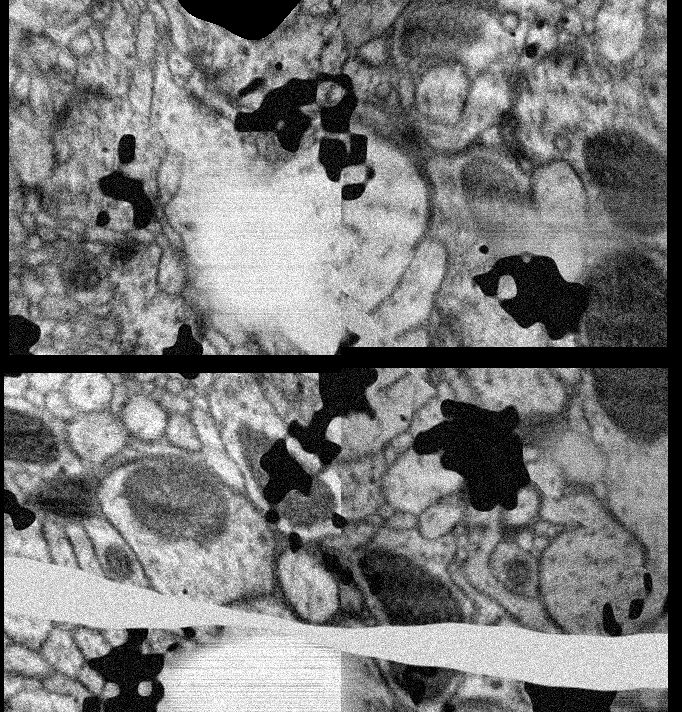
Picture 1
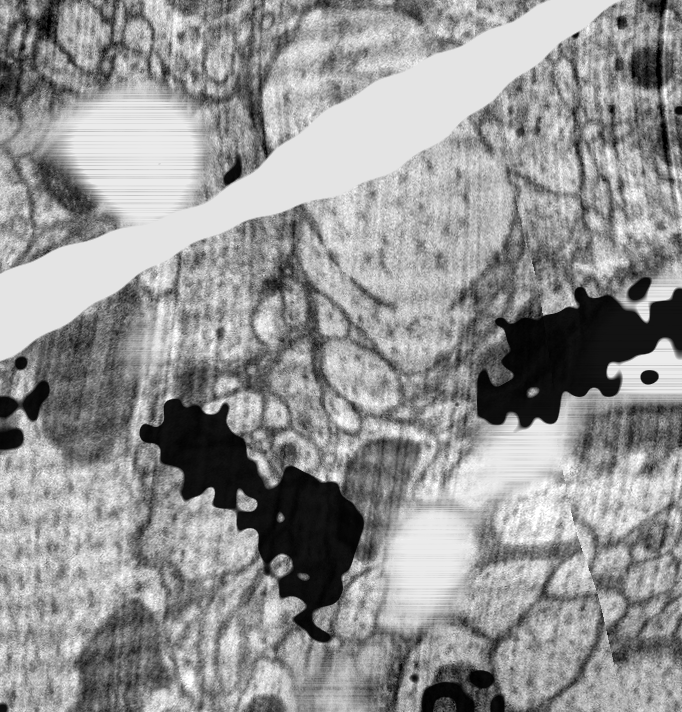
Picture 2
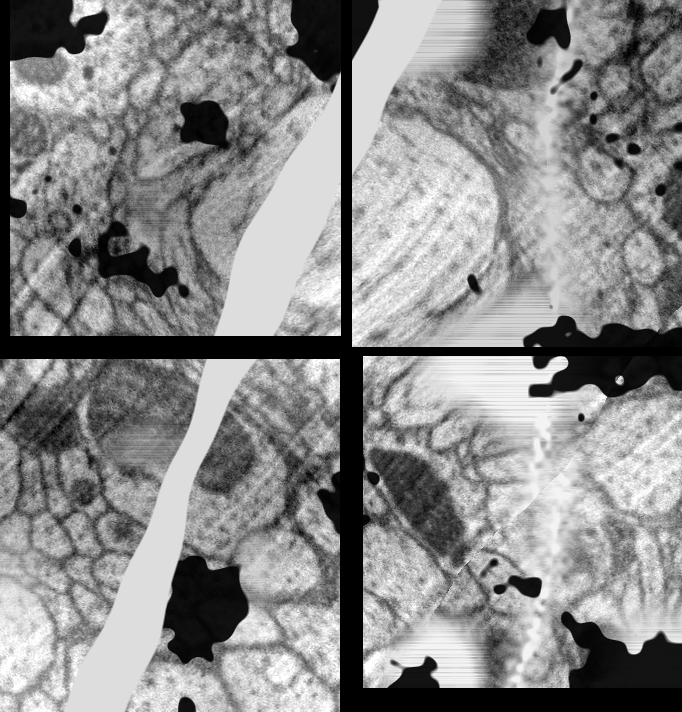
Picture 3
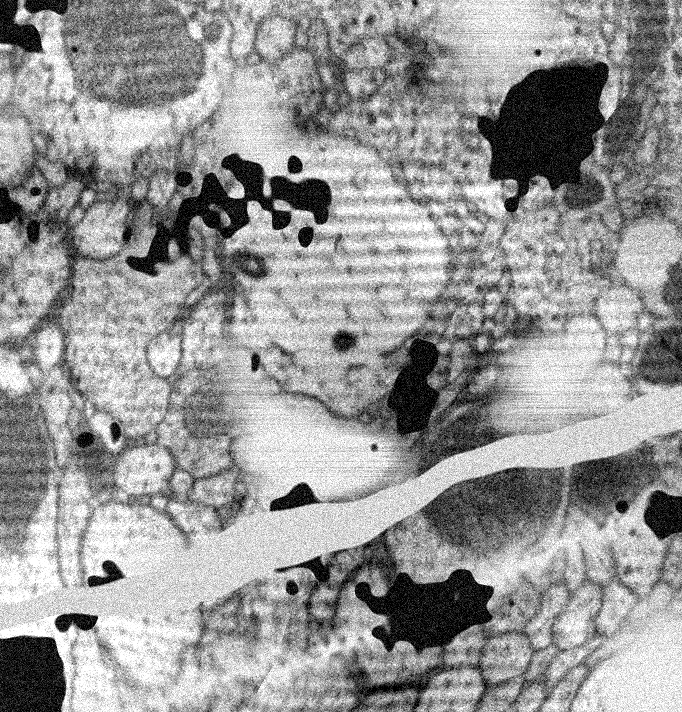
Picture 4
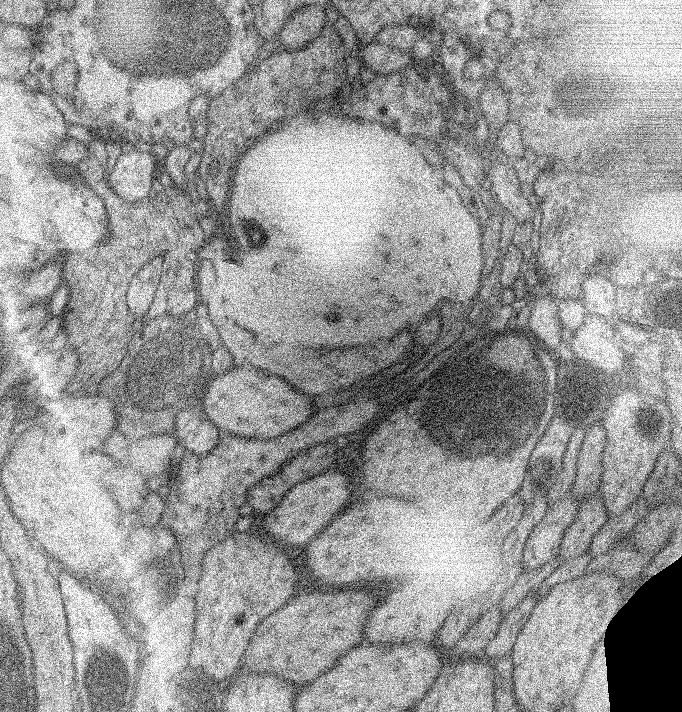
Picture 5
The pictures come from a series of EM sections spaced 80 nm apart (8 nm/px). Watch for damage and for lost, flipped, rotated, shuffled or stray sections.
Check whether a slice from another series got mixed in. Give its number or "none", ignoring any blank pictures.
none

